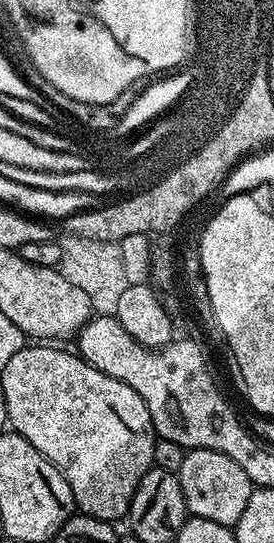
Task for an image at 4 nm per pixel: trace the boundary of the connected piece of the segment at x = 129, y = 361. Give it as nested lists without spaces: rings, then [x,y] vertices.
[[[96,314],[79,330],[77,342],[77,354],[89,365],[93,365],[93,369],[101,369],[101,373],[128,383],[139,394],[141,401],[145,401],[145,409],[149,409],[149,417],[153,421],[158,438],[177,441],[177,445],[184,449],[200,447],[225,453],[225,457],[237,461],[237,465],[241,465],[247,475],[251,472],[251,447],[255,447],[255,443],[247,439],[247,429],[241,419],[234,416],[225,405],[220,384],[207,372],[207,359],[196,340],[174,340],[162,347],[146,347],[129,337],[129,333],[125,333],[115,316]]]

